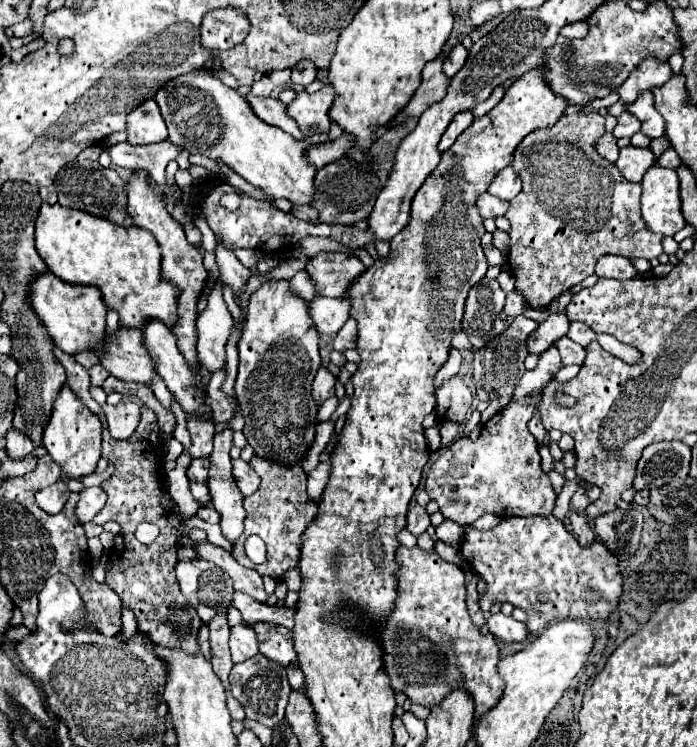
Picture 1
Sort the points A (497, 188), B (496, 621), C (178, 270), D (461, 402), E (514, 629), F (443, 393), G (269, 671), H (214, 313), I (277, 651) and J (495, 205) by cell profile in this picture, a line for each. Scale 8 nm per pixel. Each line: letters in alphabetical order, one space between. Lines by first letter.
A
B E
C
D F
G
H
I
J

